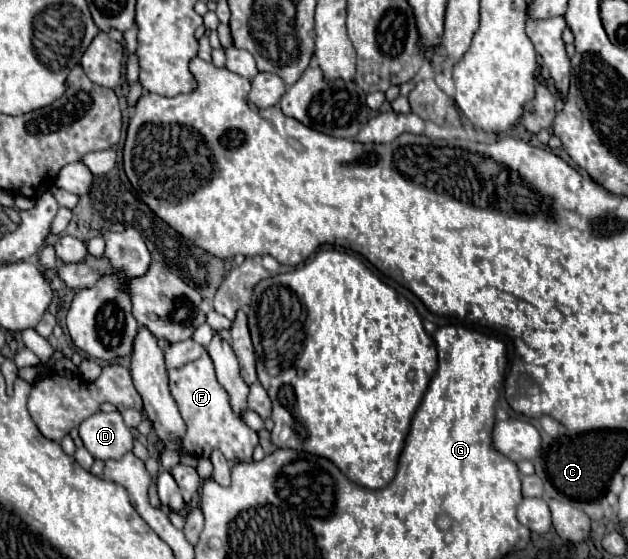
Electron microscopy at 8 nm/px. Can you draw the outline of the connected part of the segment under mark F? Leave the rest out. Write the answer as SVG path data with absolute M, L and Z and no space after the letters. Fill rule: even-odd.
M188 339L166 347L164 353L166 353L166 373L170 381L170 393L186 423L186 433L180 439L182 451L198 459L200 457L208 459L214 449L220 449L222 455L232 463L252 461L252 451L258 445L258 435L232 413L228 393L218 383L212 359L206 353L206 349Z

